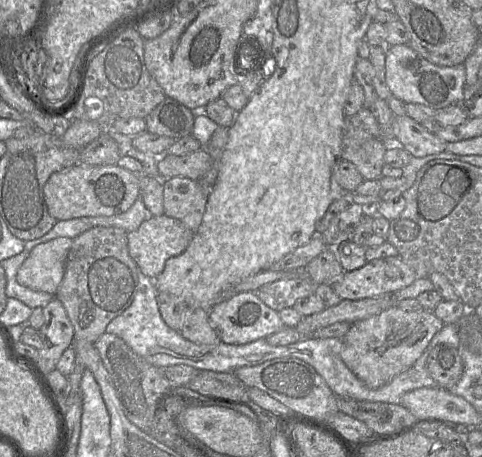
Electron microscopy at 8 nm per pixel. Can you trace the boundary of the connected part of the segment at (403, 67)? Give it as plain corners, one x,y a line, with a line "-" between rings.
409,45
387,47
385,81
394,97
404,103
423,104
434,109
462,104
466,89
465,65
439,66
423,58

